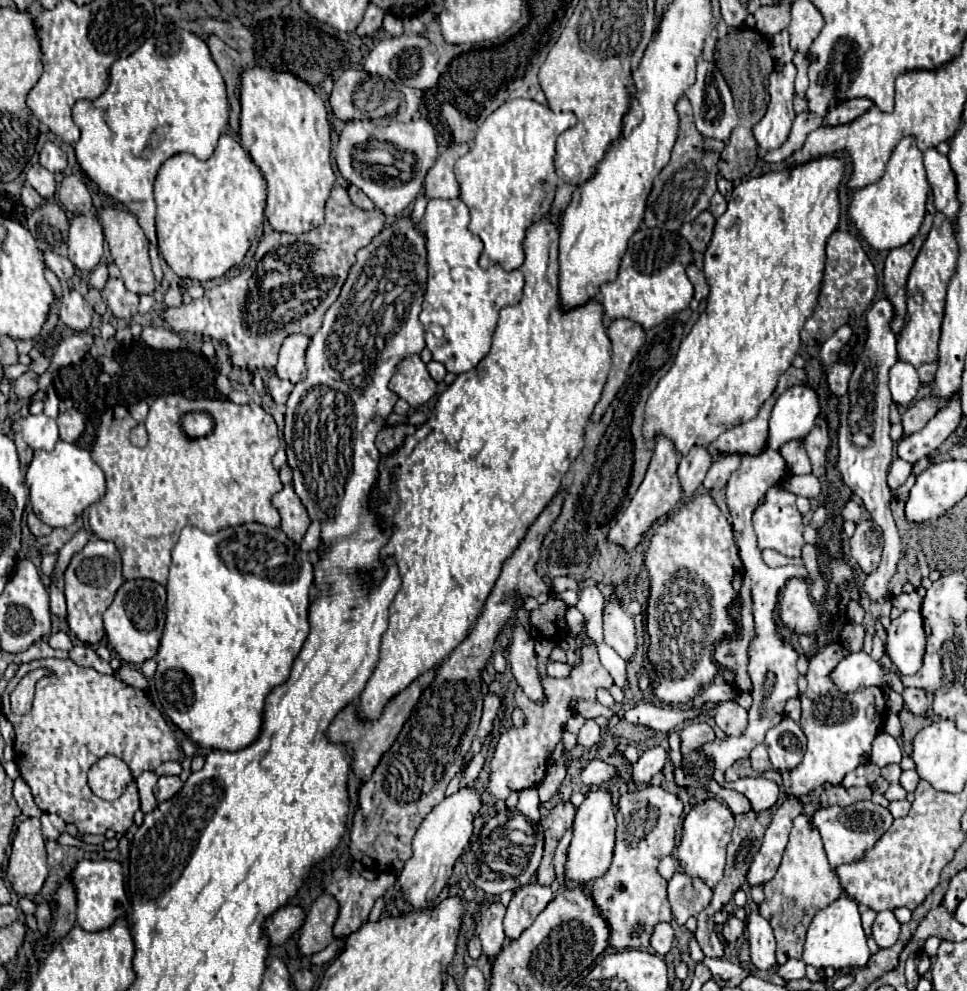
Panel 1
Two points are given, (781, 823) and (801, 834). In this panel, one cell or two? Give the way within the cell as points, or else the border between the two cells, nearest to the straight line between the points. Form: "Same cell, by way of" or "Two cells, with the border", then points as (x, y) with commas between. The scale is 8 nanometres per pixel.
Two cells, with the border (764, 885), (776, 875), (793, 828), (794, 820), (800, 814), (803, 814)

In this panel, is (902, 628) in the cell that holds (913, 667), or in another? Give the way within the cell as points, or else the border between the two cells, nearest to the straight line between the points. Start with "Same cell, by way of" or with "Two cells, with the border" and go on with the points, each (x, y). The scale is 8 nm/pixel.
Same cell, by way of (906, 665)

